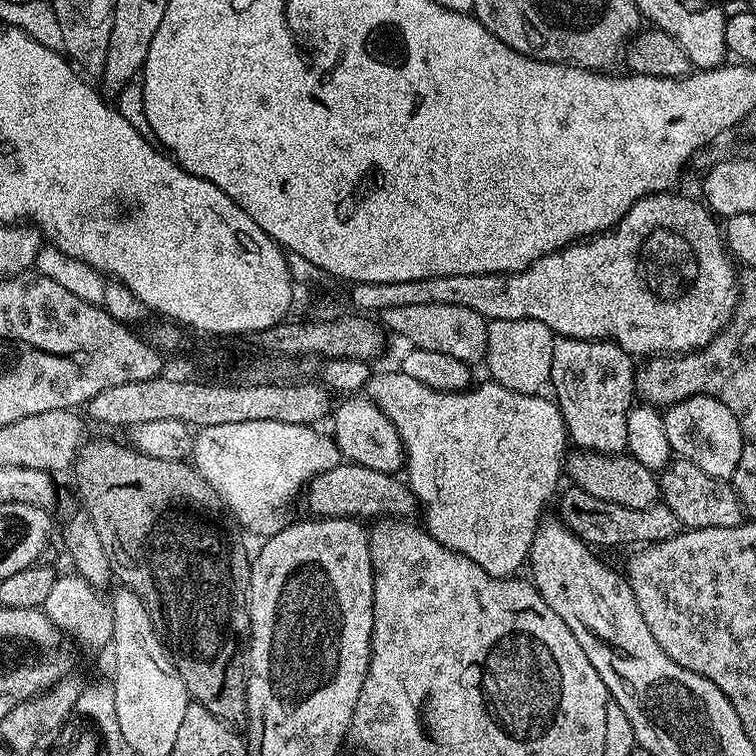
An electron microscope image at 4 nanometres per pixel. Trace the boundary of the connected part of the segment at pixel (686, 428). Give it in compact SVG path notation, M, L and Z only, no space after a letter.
M691 396L682 402L665 407L662 412L664 418L664 429L666 430L666 442L670 442L673 453L681 460L689 460L698 466L699 470L704 470L709 476L716 479L728 480L737 475L736 467L741 467L744 455L744 439L742 430L738 426L738 418L722 406L722 402L715 400L713 396Z

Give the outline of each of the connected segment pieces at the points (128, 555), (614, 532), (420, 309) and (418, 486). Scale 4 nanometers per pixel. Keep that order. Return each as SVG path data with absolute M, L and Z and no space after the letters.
M89 439L76 455L74 473L76 472L76 492L80 495L83 511L89 516L94 529L97 530L99 541L106 550L106 557L112 564L112 571L115 579L123 587L128 588L138 598L142 598L142 606L150 614L150 622L154 622L156 631L160 634L160 639L164 641L164 646L172 656L174 666L186 686L189 697L195 703L206 706L210 714L214 714L219 720L229 722L243 721L247 710L247 682L246 673L246 653L248 650L249 636L251 634L250 614L248 613L248 583L250 582L252 560L250 552L244 545L244 540L240 537L241 529L237 521L233 519L227 508L224 507L224 500L202 478L202 474L196 471L191 463L182 460L167 460L166 458L150 458L137 452L132 446L126 444L115 444L112 440L92 440Z
M575 486L569 488L569 492L561 491L559 493L558 518L578 539L583 540L589 546L595 546L597 549L616 548L619 544L647 546L674 538L682 531L680 520L675 516L673 510L663 502L657 502L642 510L630 510L630 506L602 502L602 498L594 498L581 488Z
M394 306L383 312L382 324L389 333L397 332L405 336L409 345L422 350L435 350L438 354L450 354L450 358L458 358L469 366L475 365L475 360L483 361L488 350L489 321L466 306Z
M393 370L393 372L373 371L368 378L366 395L382 410L382 414L386 414L386 418L390 418L394 422L394 426L398 430L400 441L404 447L404 468L406 473L408 472L406 483L416 496L419 507L422 509L422 516L424 512L423 527L427 528L435 540L442 542L442 546L470 558L470 562L474 562L478 566L482 566L482 570L486 570L486 574L512 578L519 573L516 571L520 567L522 569L525 567L528 551L534 542L534 534L536 529L540 527L544 507L547 506L548 499L552 495L552 499L557 495L558 487L556 488L556 483L560 480L560 472L562 476L565 471L566 453L569 451L570 441L568 427L564 421L564 413L560 411L560 406L555 399L548 397L547 400L544 394L534 396L518 394L501 384L487 383L480 385L477 383L475 386L465 388L462 392L439 392L422 382L418 382L415 378L410 378L410 374L399 370Z

